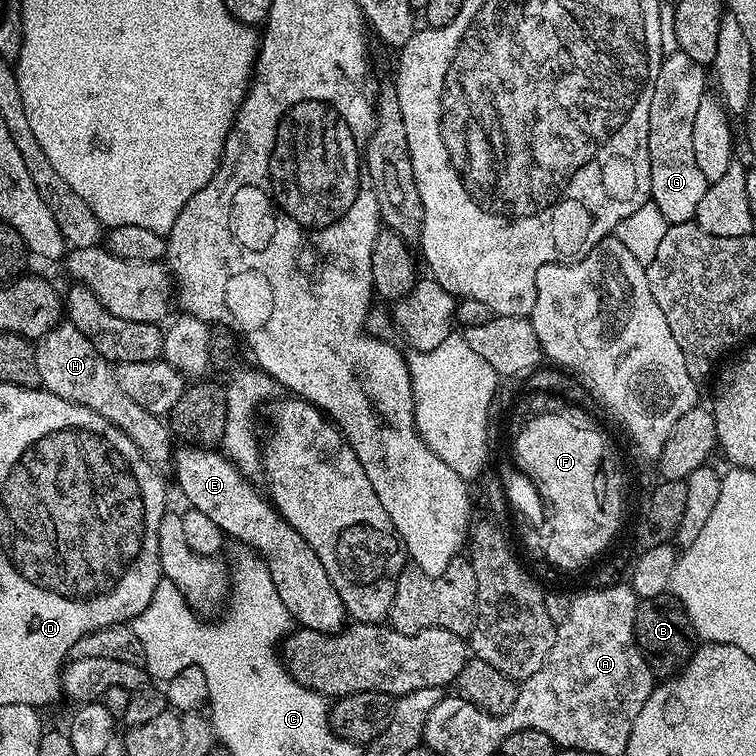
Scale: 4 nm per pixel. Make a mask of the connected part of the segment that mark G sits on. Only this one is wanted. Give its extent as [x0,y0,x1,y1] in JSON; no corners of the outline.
[650,52,709,224]

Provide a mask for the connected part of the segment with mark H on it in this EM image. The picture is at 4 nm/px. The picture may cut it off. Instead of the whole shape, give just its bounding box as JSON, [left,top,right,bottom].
[34,322,174,466]

